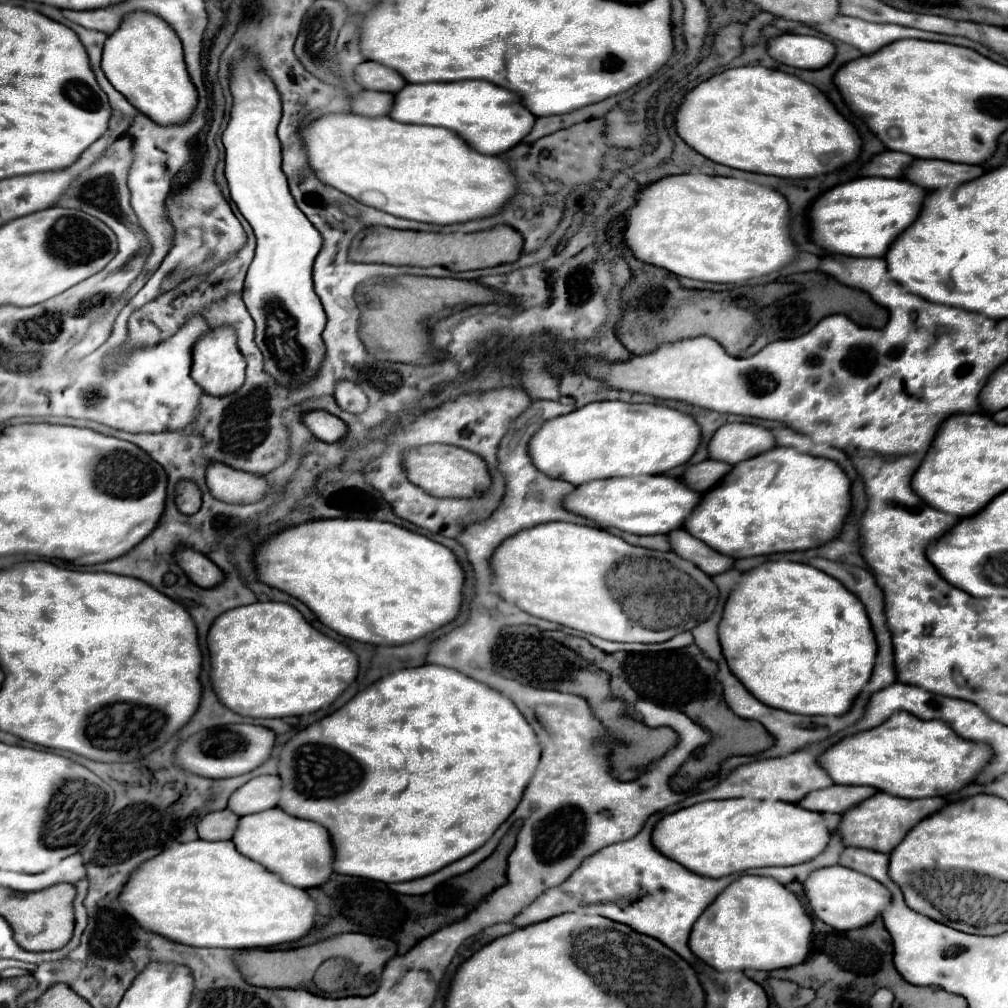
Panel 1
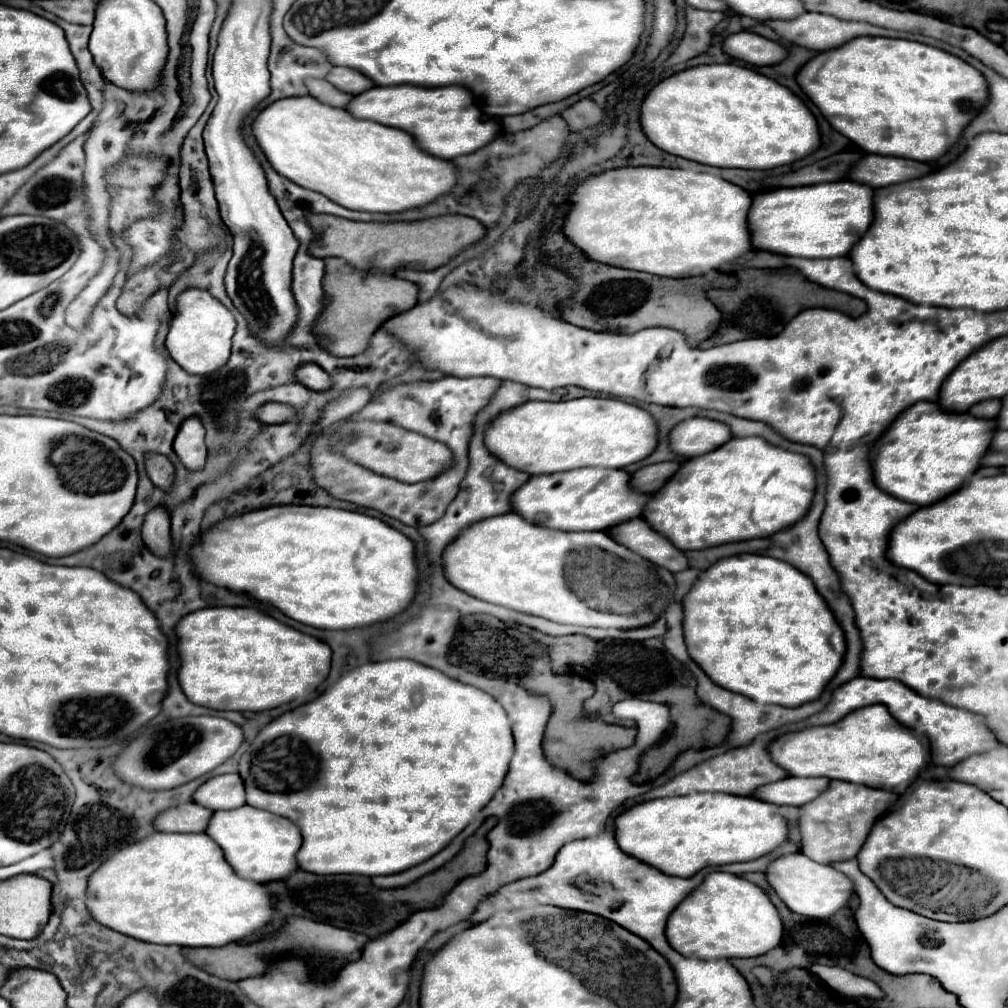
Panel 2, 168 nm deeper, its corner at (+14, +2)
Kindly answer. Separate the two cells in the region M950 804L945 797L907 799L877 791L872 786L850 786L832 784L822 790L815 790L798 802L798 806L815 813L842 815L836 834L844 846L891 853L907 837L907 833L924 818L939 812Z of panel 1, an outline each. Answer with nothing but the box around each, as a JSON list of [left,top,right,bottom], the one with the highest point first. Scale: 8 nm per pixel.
[[798,784,877,813],[836,791,950,853]]

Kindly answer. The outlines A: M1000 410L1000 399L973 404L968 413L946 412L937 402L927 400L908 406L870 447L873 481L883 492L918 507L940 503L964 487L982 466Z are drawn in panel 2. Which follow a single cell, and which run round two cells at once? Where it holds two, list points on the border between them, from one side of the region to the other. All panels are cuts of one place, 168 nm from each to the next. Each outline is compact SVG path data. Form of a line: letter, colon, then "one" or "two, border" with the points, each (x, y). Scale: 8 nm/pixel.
A: two, border (968, 413), (984, 419), (995, 419)

